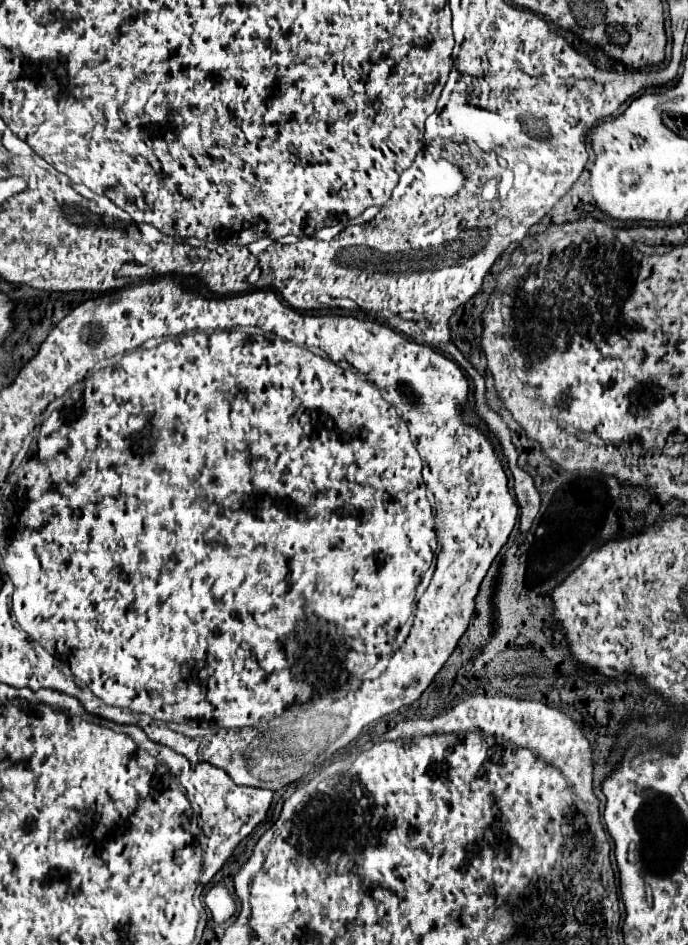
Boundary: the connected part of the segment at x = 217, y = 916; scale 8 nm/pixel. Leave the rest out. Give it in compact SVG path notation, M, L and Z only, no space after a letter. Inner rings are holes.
M223 883L213 885L205 893L205 903L207 903L215 923L225 923L235 913L235 899L231 897L231 893L227 891L227 887Z

